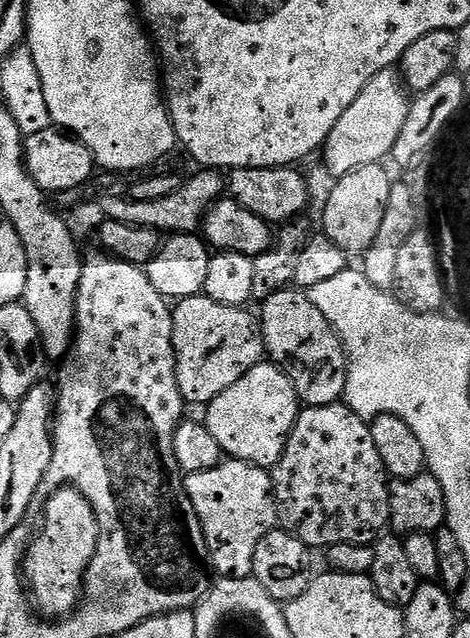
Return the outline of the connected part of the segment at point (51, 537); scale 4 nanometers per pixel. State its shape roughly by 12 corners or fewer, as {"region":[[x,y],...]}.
{"region":[[56,490],[21,558],[38,613],[80,605],[99,521],[81,491]]}

